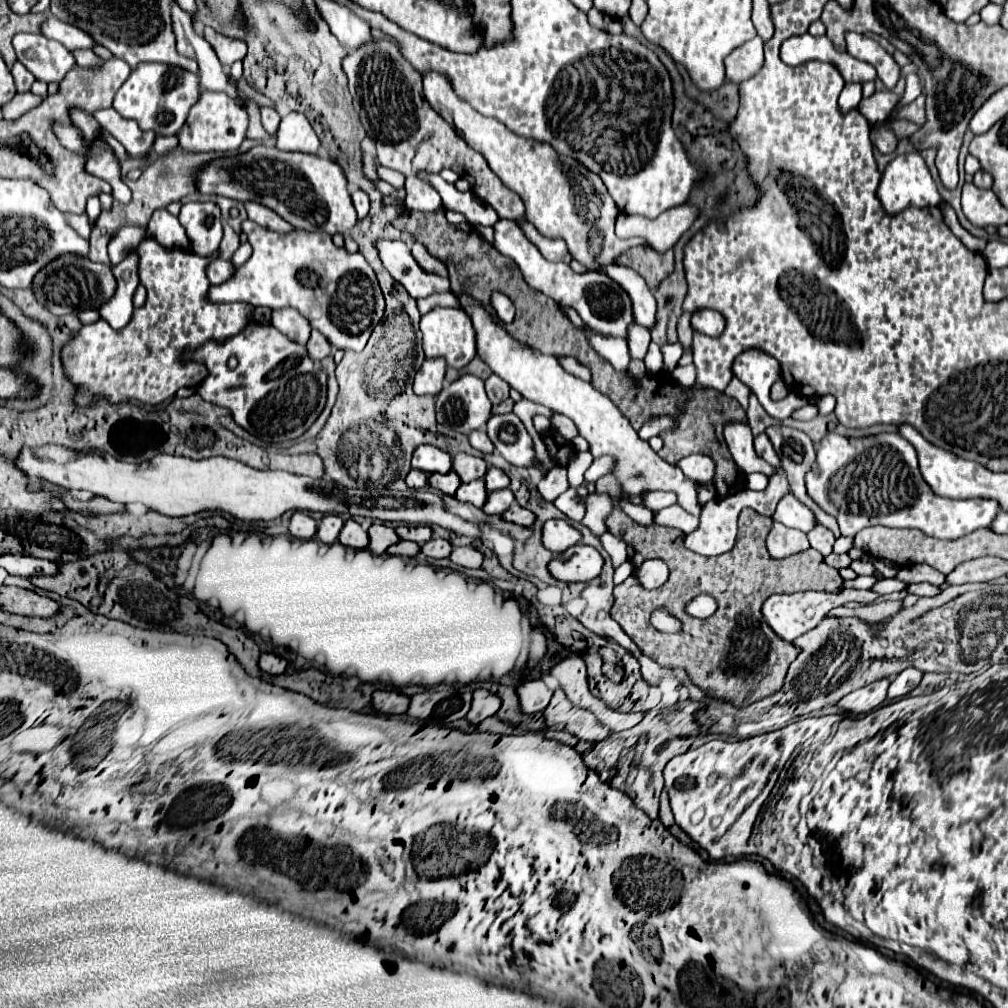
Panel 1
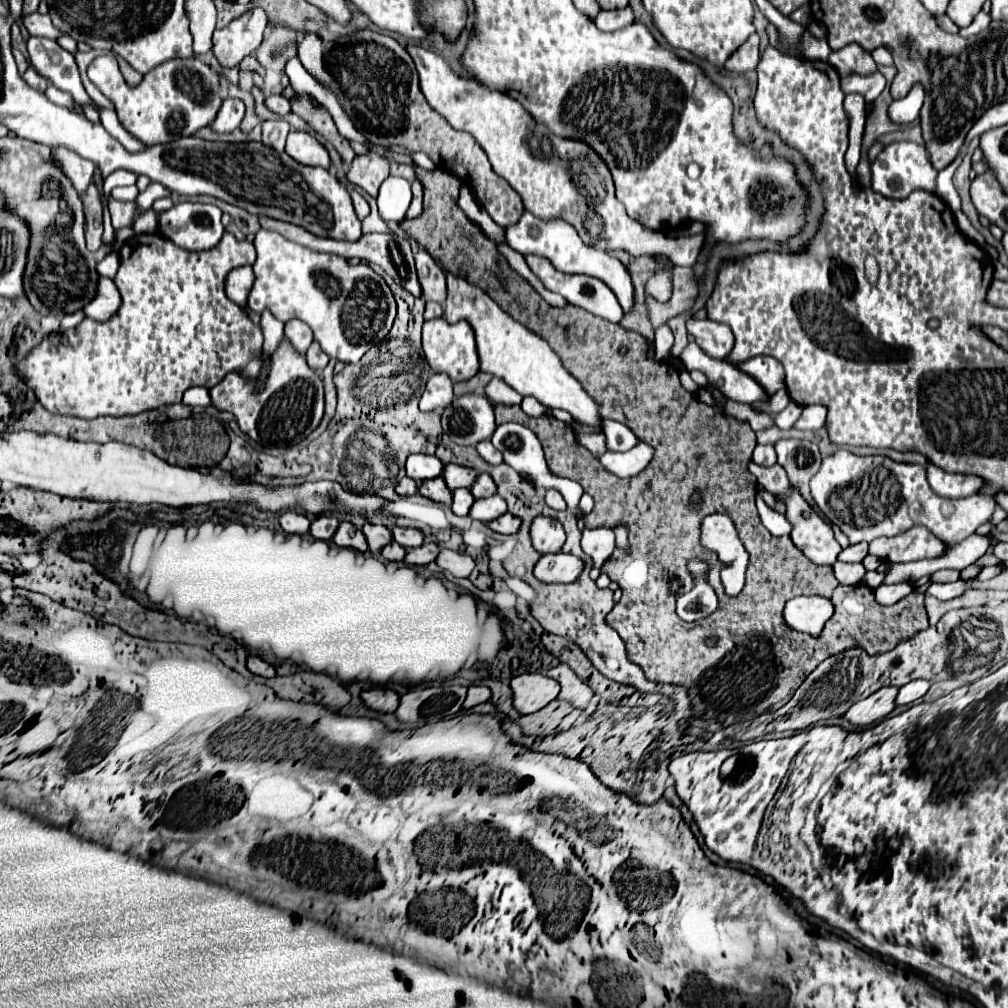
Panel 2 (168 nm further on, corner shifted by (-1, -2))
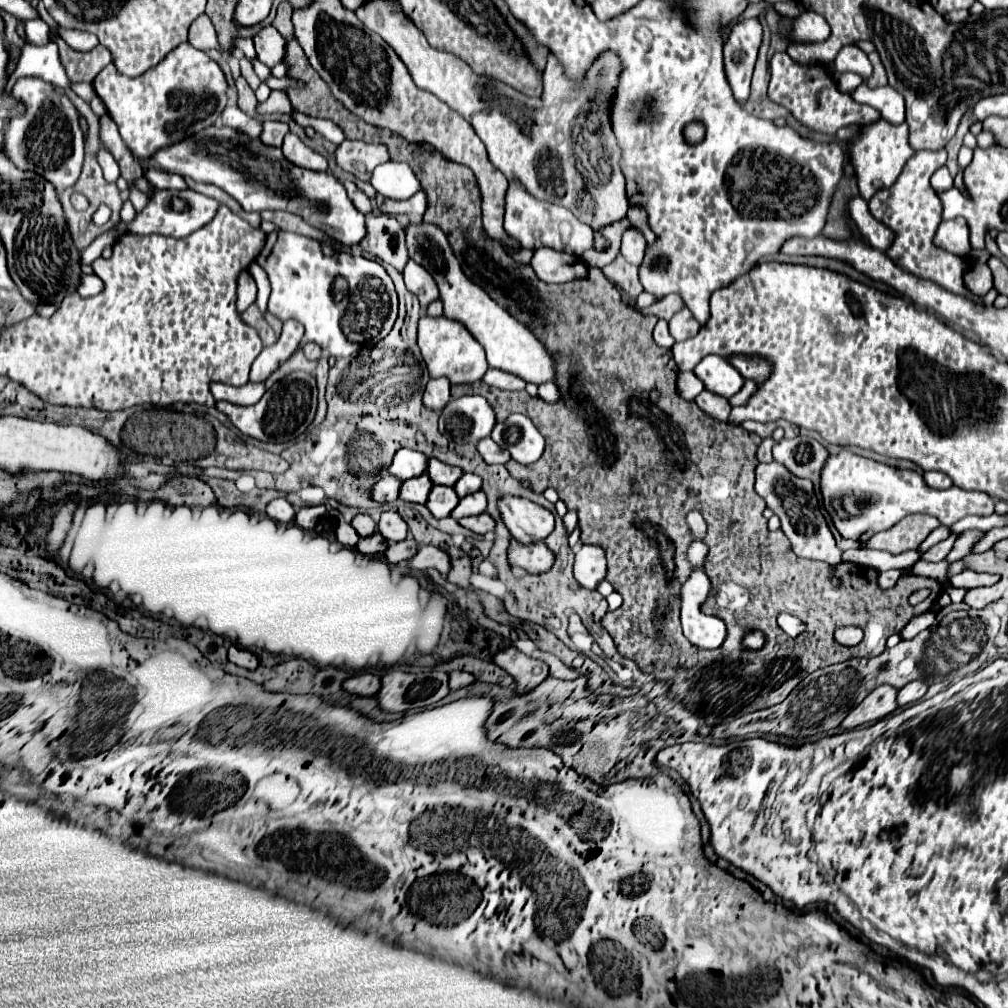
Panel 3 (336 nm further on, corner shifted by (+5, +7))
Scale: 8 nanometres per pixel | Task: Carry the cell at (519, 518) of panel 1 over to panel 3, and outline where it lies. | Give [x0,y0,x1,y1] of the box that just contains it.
[457,513,495,535]

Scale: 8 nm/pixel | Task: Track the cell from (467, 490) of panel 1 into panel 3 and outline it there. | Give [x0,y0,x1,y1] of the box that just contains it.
[425,485,459,519]

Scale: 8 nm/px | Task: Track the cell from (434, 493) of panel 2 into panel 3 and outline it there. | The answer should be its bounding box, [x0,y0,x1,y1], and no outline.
[399,473,433,503]

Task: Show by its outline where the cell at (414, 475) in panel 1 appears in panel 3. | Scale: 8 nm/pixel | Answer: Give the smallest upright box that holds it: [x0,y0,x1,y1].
[369,475,401,503]

